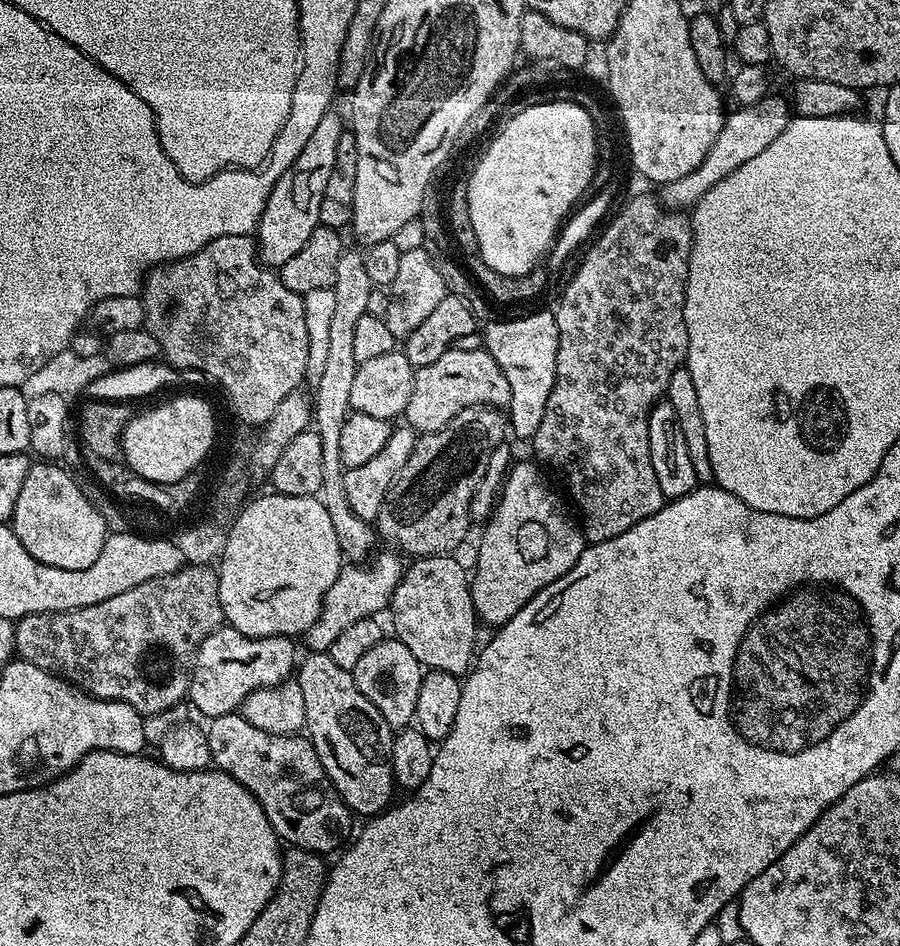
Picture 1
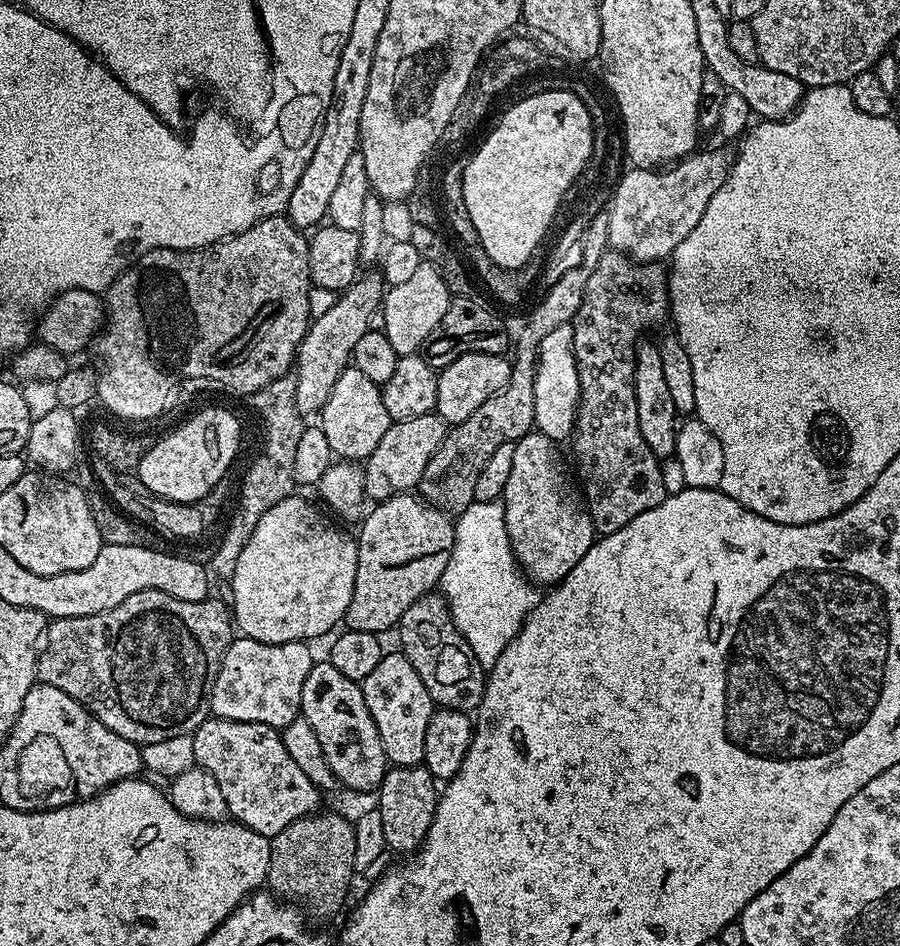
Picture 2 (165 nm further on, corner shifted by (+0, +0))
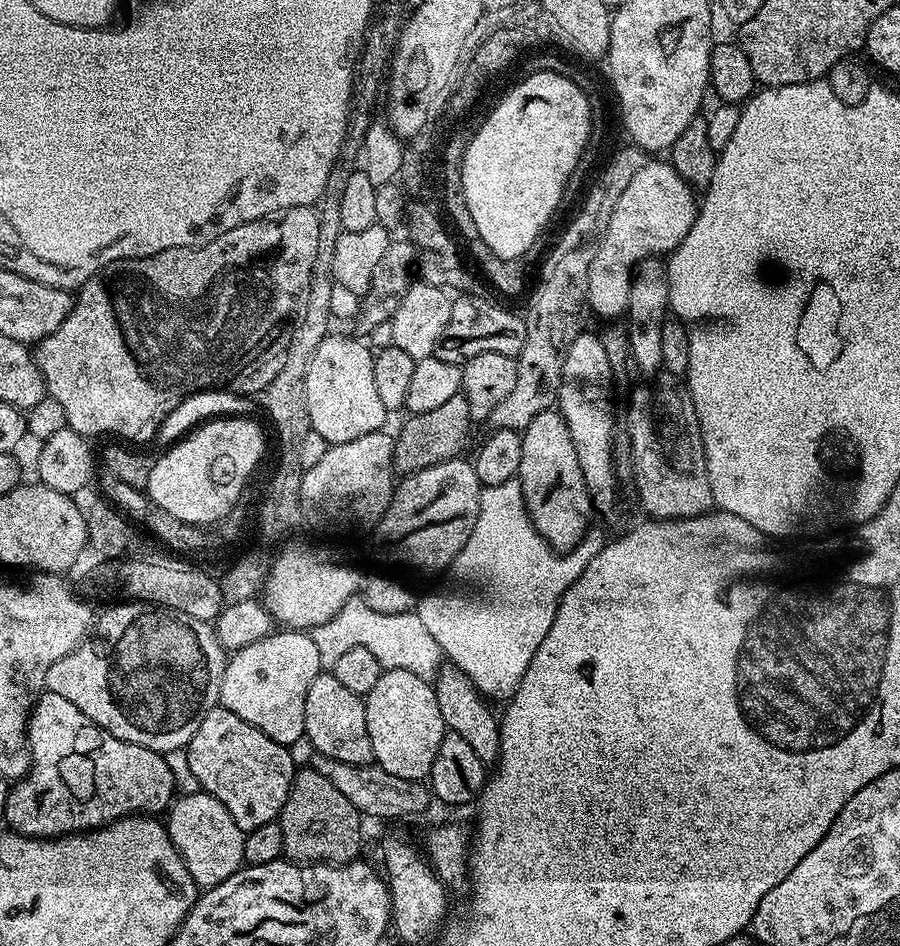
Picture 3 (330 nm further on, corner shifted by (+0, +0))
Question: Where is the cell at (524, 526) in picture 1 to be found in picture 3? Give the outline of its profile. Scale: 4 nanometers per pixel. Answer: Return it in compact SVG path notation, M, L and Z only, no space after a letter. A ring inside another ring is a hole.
M559 411L540 412L530 422L530 426L522 429L522 466L518 477L524 495L524 505L528 517L539 536L557 553L567 554L579 546L584 533L590 527L588 519L594 516L592 495L588 492L586 478L582 474L582 466L578 462L578 454L574 451L574 440L570 438L570 430L560 417Z

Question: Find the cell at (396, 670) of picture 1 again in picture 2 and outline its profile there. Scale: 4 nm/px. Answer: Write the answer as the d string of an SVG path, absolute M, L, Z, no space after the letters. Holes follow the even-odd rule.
M389 651L382 658L382 662L378 662L378 667L370 673L370 678L362 681L362 687L370 718L374 718L378 726L382 750L389 765L423 764L426 726L430 726L434 705L422 678L418 678L418 670L414 670L414 666L410 666L410 662L399 651Z

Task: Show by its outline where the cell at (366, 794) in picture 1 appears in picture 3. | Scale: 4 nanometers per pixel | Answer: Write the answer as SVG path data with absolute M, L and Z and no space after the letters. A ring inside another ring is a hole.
M320 671L314 682L310 682L310 690L306 690L304 734L307 743L312 743L321 756L329 756L347 764L373 763L370 730L366 730L364 701L346 690L346 686L342 686L342 682L338 682L338 678L334 678L331 671Z

